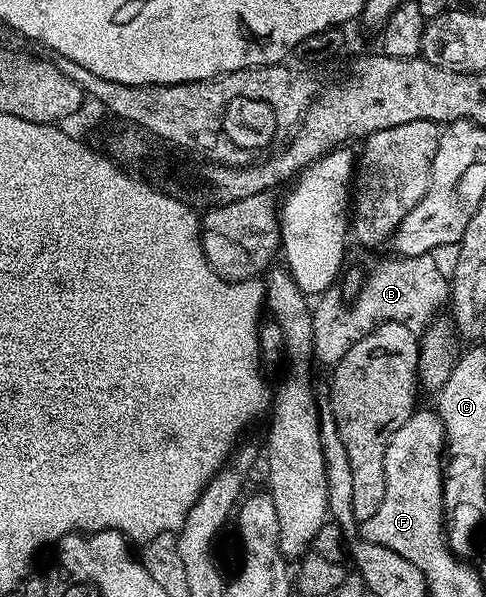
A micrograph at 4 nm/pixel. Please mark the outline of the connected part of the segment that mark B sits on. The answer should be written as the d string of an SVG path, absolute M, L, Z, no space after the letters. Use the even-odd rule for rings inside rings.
M435 254L391 258L366 275L352 303L347 303L343 293L337 289L329 289L315 300L312 307L314 349L317 362L325 363L325 368L336 367L338 361L346 357L350 345L362 341L362 337L378 325L398 321L407 323L413 329L423 328L439 312L436 310L440 307L440 299L449 298L450 279L439 271Z

